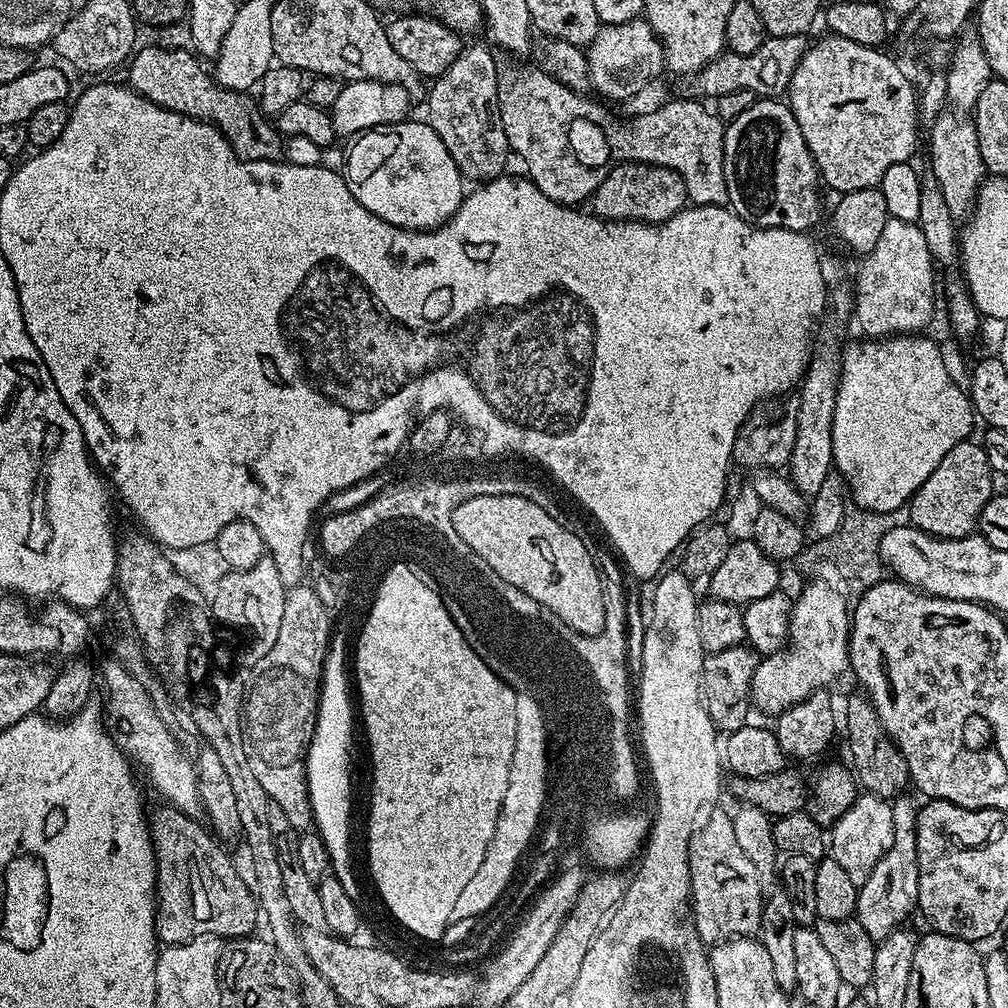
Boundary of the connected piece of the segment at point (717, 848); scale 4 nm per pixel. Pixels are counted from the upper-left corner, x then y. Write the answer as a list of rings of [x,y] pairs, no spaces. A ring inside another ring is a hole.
[[[720,806],[705,811],[702,819],[693,828],[688,861],[692,875],[690,916],[692,912],[692,920],[696,923],[693,924],[694,931],[699,934],[705,945],[718,944],[722,940],[732,939],[733,936],[752,936],[759,933],[766,892],[761,885],[758,870],[754,870],[754,862],[750,862],[750,858],[746,858],[746,850],[738,846],[731,815],[727,811],[724,813]]]

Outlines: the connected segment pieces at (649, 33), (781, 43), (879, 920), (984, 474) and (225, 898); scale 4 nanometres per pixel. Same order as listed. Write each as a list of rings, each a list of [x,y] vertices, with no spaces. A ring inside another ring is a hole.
[[[644,18],[603,25],[586,53],[591,87],[600,91],[601,97],[609,96],[612,100],[628,100],[638,95],[665,67],[664,46]]]
[[[768,36],[754,54],[734,54],[725,50],[691,77],[690,83],[697,92],[693,93],[700,98],[715,98],[734,90],[750,90],[760,98],[783,97],[794,78],[798,62],[809,47],[809,41],[803,36]]]
[[[901,794],[891,801],[892,817],[894,818],[894,842],[890,842],[888,849],[882,854],[882,858],[878,858],[878,862],[874,866],[874,870],[870,870],[870,874],[866,878],[866,882],[859,885],[856,893],[856,911],[854,919],[862,922],[862,930],[866,930],[866,934],[870,934],[870,938],[874,941],[882,941],[895,928],[901,927],[905,923],[904,920],[911,912],[917,911],[918,905],[918,842],[916,841],[916,813],[918,804],[908,797],[908,794]]]
[[[972,438],[960,439],[958,446],[954,446],[954,450],[950,450],[950,454],[942,458],[942,462],[938,462],[934,474],[930,474],[926,482],[922,482],[922,486],[908,501],[906,507],[911,527],[921,528],[923,532],[929,532],[931,536],[939,536],[941,540],[957,540],[963,536],[973,535],[980,523],[982,506],[986,506],[986,502],[994,494],[992,480],[994,481],[994,473],[990,462],[986,462],[983,443],[976,441],[975,444]]]
[[[163,806],[156,812],[156,824],[154,828],[154,843],[156,846],[156,934],[161,945],[169,944],[185,944],[199,936],[218,936],[225,941],[231,942],[237,938],[248,938],[253,935],[252,932],[256,928],[256,916],[258,920],[258,901],[254,895],[253,889],[250,887],[249,881],[240,877],[240,872],[236,869],[234,861],[228,857],[228,852],[223,843],[211,831],[208,832],[199,823],[199,819],[187,816],[185,812],[179,812],[174,807]]]

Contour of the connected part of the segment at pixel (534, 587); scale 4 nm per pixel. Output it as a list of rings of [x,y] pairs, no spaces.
[[[484,494],[482,497],[462,501],[452,512],[454,530],[458,530],[458,538],[478,554],[510,586],[517,587],[525,596],[534,602],[542,602],[546,610],[550,610],[566,626],[570,626],[582,635],[598,635],[603,628],[602,582],[599,581],[598,571],[594,568],[591,550],[585,538],[571,533],[550,514],[546,514],[541,506],[528,501],[522,496],[500,494]]]

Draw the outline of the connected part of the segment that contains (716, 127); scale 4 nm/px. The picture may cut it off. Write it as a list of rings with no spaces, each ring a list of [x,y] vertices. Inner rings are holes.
[[[537,66],[524,68],[521,72],[516,72],[513,76],[505,75],[500,85],[500,117],[502,118],[502,126],[506,130],[506,138],[508,139],[508,147],[513,153],[516,152],[524,159],[524,164],[528,167],[526,172],[527,179],[538,186],[538,190],[542,190],[542,194],[546,194],[546,198],[550,198],[556,204],[567,204],[569,206],[580,206],[591,197],[592,193],[598,190],[598,186],[602,186],[602,178],[606,178],[606,174],[610,174],[610,170],[614,166],[623,164],[630,160],[638,160],[642,164],[657,164],[658,166],[666,166],[673,168],[675,172],[686,182],[686,190],[688,198],[692,204],[728,204],[728,191],[726,190],[726,170],[724,169],[724,130],[725,121],[716,115],[711,107],[703,108],[701,101],[696,98],[692,100],[668,100],[665,104],[657,106],[653,112],[644,112],[641,116],[636,116],[633,120],[620,121],[618,117],[611,116],[602,105],[601,101],[587,100],[587,95],[568,89],[562,82],[556,81],[550,74],[543,71]]]

